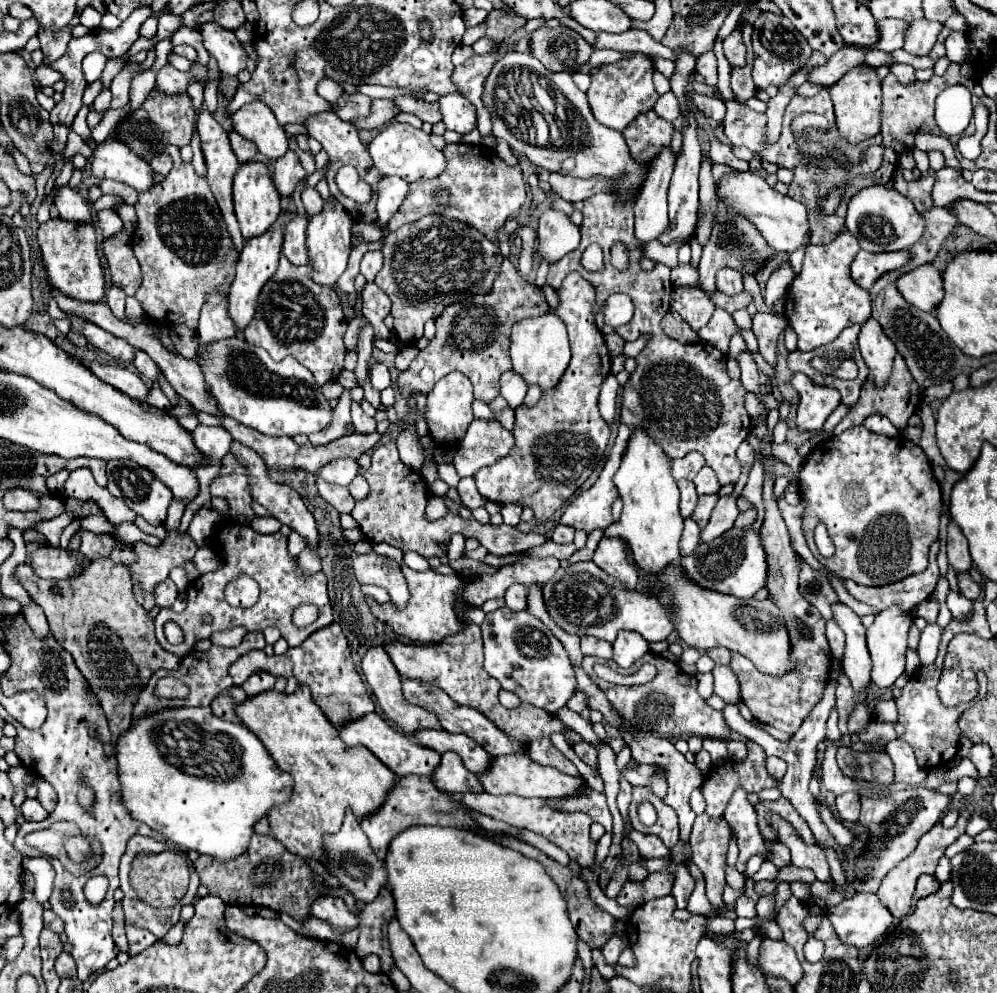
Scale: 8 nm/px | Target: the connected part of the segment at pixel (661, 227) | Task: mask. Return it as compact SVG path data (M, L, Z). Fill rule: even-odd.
M663 146L647 168L641 194L635 202L635 236L645 244L659 238L661 232L667 232L669 228L667 188L673 166L675 152L671 146Z

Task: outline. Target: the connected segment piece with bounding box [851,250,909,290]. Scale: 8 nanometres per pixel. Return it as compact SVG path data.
M859 250L855 260L851 262L851 278L865 290L871 288L871 284L887 270L899 268L905 262L909 262L909 252L899 250L899 252L883 252L883 254L873 254Z

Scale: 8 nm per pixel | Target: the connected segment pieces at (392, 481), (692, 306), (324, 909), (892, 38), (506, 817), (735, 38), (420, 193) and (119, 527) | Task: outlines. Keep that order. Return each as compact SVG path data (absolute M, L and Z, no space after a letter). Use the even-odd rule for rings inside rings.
M395 442L377 446L373 450L371 466L367 470L359 468L359 474L369 482L369 496L357 500L351 516L359 522L359 528L371 542L387 542L391 546L401 548L403 552L413 550L423 558L433 558L433 556L441 558L453 534L463 534L465 538L477 538L493 556L507 556L513 552L535 548L547 540L541 534L533 532L523 534L507 524L493 526L493 524L479 524L477 520L463 520L459 514L447 514L439 520L427 520L425 508L429 502L429 486L417 470L401 462ZM439 542L445 548L441 548Z
M675 288L671 294L671 308L693 328L699 330L707 326L713 316L713 302L699 288Z
M329 894L317 896L309 910L315 918L321 918L321 920L329 922L339 932L357 926L355 914L347 912L347 904L343 904L343 898L339 898L339 896L329 896Z
M885 18L879 22L879 44L871 46L881 52L893 52L897 48L903 48L903 30L907 28L905 20L897 18Z
M465 792L461 796L461 802L467 806L467 808L473 808L485 816L491 816L495 820L501 820L501 822L507 822L515 828L527 828L531 832L537 832L541 836L545 836L547 840L551 840L555 846L559 846L561 850L565 850L569 854L571 860L579 862L581 866L587 866L593 862L595 858L595 846L597 842L593 842L589 838L589 826L591 826L591 818L587 814L581 814L581 812L573 812L573 814L565 814L565 812L559 812L559 810L551 810L543 800L539 798L523 798L523 796L491 796L487 792L481 792L481 794L469 794Z
M739 26L723 40L723 54L729 60L731 66L743 66L747 62L747 54L745 54L745 44L741 40L741 32Z
M447 144L443 154L445 154L445 160L447 160L447 168L439 176L435 176L433 180L417 180L417 182L411 184L407 200L403 202L407 218L401 218L401 208L399 208L399 212L389 220L387 230L393 232L393 230L401 228L403 224L411 224L411 222L415 222L423 216L439 214L439 216L447 216L451 220L471 224L475 230L483 232L483 236L487 236L493 244L499 246L499 240L497 240L499 228L503 226L503 222L507 218L513 218L523 208L523 204L527 200L525 198L525 176L521 172L521 168L519 166L509 166L505 160L501 160L497 156L495 150L489 150L481 144L477 144L477 146L473 146L473 144Z
M119 522L119 524L113 524L113 538L123 542L123 544L133 544L133 542L147 542L151 546L159 546L161 544L161 538L157 536L149 536L145 532L141 532L133 522Z

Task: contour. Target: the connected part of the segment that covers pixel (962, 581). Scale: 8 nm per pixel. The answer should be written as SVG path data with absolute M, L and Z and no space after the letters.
M957 574L957 580L959 580L959 588L961 588L961 594L969 600L977 600L981 596L981 586L967 574Z

